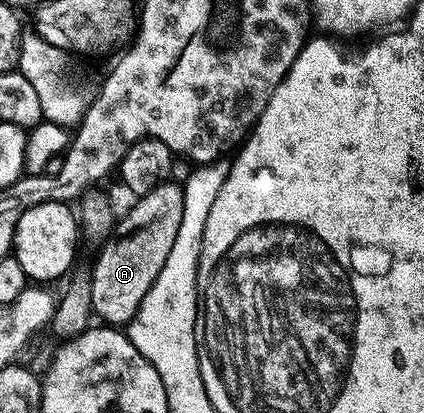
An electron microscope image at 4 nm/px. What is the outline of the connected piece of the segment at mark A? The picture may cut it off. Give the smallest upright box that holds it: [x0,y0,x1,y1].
[89,182,183,326]

